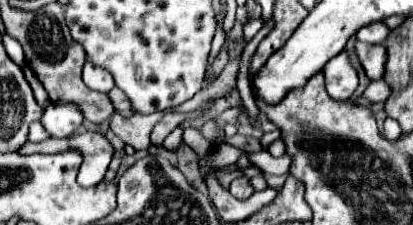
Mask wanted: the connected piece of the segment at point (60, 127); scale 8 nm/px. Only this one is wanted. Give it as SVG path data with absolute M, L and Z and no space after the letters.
M72 102L60 106L50 104L42 116L42 126L54 138L70 138L82 126L82 122L84 122L82 110Z

